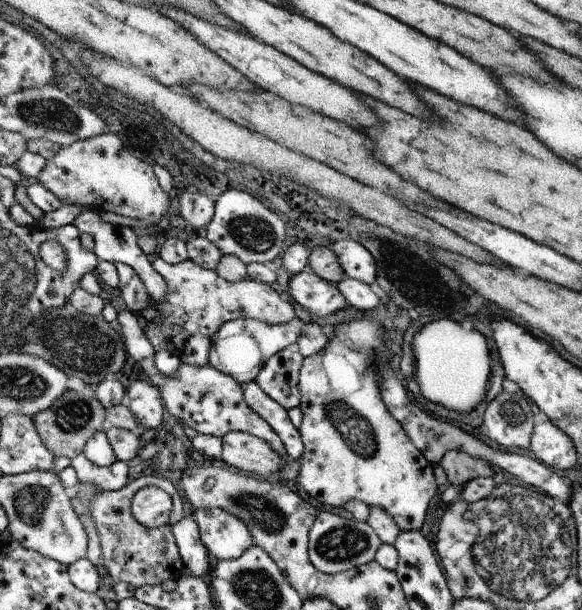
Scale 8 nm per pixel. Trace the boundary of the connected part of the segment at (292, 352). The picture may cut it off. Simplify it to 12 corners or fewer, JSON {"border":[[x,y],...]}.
{"border":[[291,344],[275,352],[255,378],[287,410],[300,403],[303,358]]}

